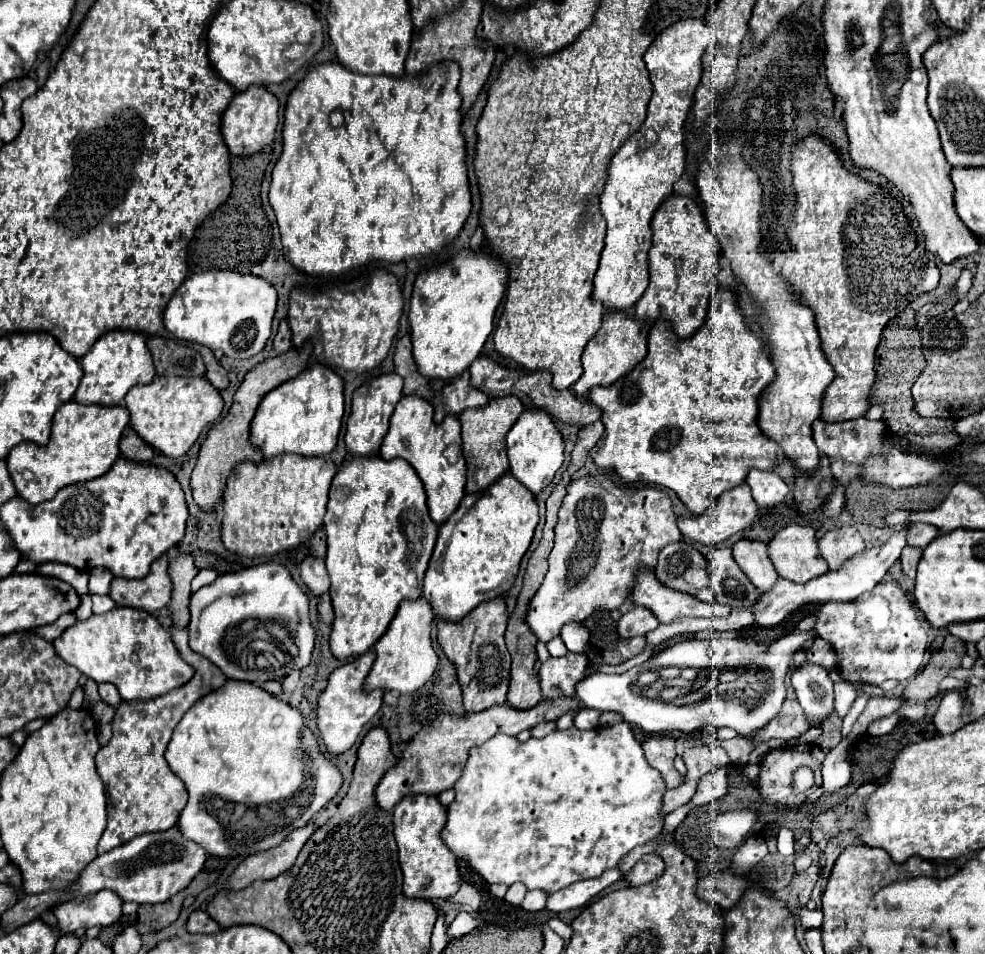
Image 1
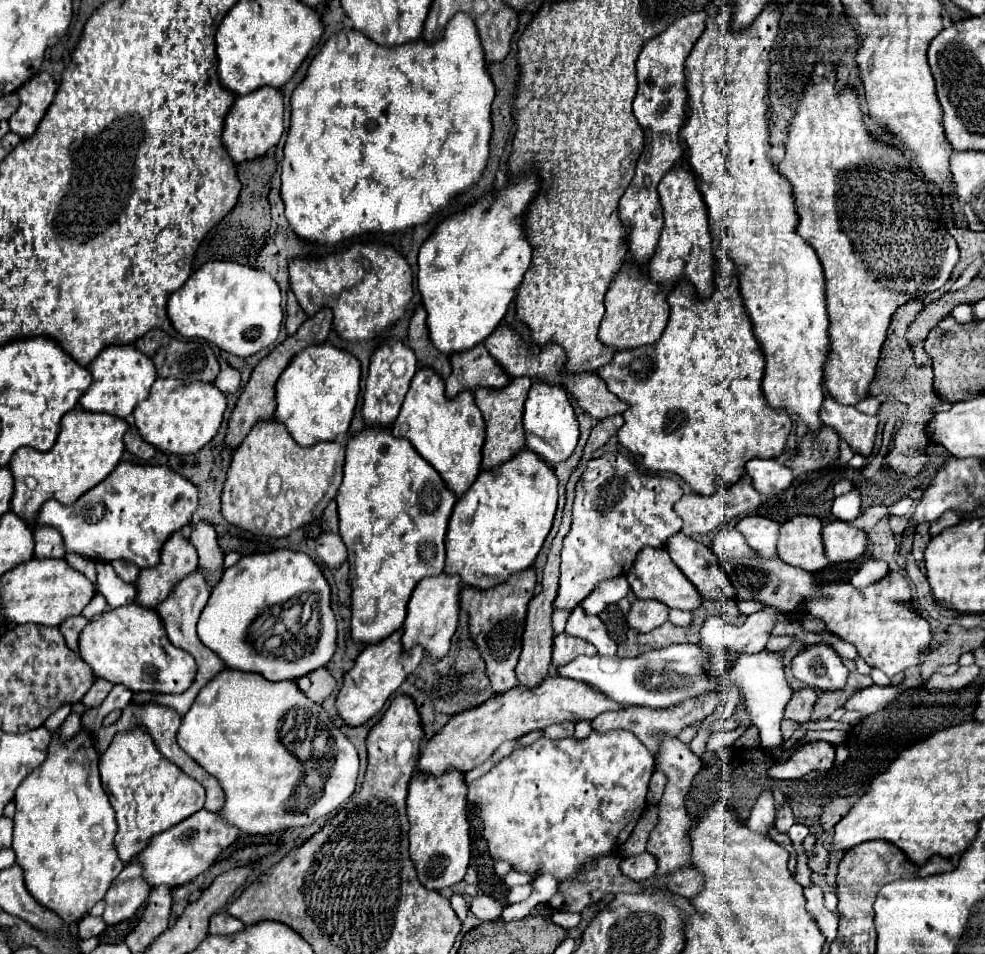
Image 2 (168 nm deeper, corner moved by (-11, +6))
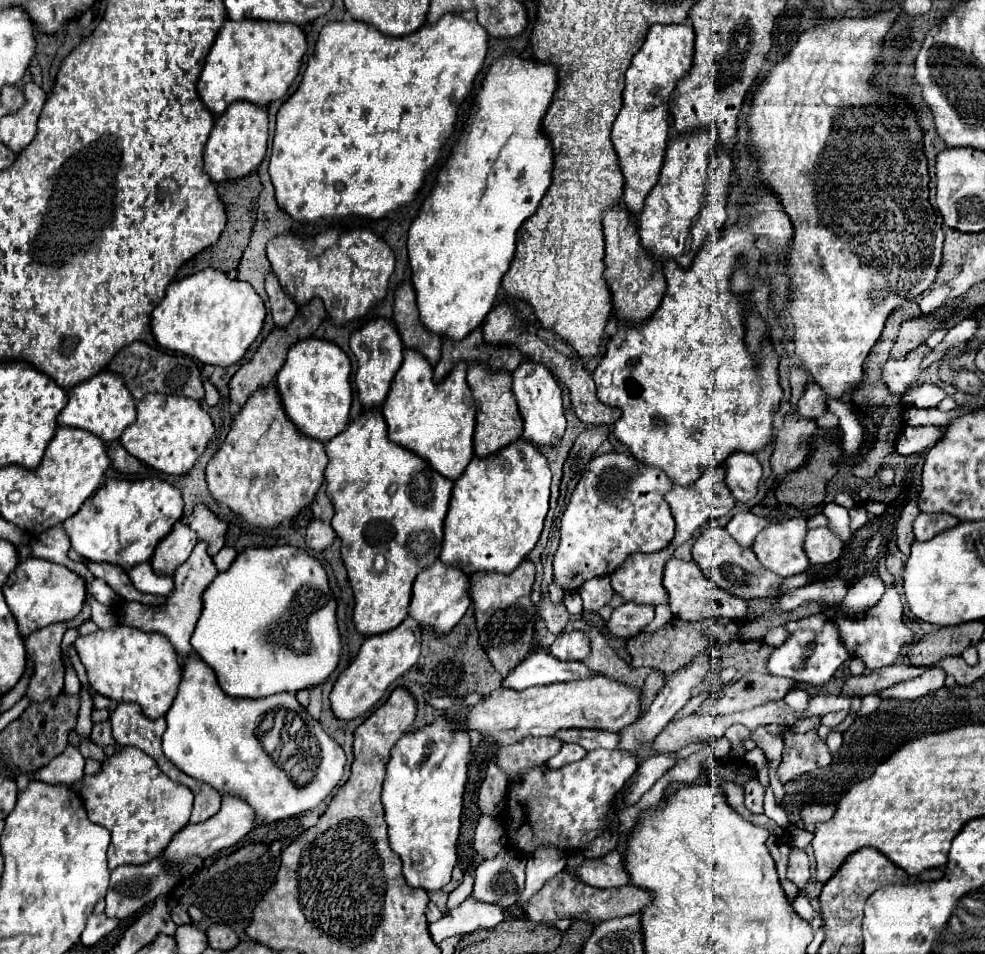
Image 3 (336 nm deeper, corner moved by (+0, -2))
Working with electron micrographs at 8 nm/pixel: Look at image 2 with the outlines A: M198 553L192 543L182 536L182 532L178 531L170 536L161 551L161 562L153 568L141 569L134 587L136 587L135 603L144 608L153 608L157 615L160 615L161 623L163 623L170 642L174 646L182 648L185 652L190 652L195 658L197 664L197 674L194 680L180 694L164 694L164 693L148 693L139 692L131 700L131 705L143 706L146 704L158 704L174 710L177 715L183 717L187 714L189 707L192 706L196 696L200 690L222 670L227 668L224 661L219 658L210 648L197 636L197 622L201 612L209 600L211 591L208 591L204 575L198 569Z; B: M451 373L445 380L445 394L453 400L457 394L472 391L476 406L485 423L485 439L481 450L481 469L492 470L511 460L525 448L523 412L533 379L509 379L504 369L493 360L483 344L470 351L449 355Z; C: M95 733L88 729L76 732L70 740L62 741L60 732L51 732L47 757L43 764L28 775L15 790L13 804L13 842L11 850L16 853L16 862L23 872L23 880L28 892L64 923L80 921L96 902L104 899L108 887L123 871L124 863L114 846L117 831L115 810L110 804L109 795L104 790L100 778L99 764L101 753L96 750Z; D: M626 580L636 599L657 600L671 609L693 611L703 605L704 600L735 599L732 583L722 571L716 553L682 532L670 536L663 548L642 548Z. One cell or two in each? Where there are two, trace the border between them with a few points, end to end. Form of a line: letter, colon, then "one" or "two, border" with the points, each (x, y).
A: two, border (196, 569), (184, 577), (155, 608)
B: two, border (510, 380), (504, 387), (499, 389), (479, 387), (473, 393)
C: one
D: two, border (665, 546), (671, 561), (704, 599)

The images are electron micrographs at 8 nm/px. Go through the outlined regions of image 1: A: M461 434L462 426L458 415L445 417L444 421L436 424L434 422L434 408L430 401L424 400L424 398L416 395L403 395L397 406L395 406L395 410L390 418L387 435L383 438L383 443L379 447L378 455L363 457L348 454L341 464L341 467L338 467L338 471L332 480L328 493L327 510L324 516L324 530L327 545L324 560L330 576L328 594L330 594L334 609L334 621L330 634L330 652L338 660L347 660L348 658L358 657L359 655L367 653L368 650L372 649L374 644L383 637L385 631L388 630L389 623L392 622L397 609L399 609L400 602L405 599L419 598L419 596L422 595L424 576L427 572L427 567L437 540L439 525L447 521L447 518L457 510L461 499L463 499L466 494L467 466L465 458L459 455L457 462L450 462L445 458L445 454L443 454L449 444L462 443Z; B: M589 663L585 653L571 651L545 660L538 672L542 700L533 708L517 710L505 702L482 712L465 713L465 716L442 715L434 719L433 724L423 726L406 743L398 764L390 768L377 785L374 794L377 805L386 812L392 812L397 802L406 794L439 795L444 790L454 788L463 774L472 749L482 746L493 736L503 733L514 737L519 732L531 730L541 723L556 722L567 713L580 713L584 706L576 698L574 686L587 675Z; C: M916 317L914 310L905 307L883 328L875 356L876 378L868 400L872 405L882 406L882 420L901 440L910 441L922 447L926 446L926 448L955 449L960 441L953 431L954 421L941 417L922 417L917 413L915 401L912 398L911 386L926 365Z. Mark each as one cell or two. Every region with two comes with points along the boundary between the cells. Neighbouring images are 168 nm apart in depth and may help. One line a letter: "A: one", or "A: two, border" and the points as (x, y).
A: two, border (378, 455), (385, 459), (402, 457), (414, 469), (423, 484), (429, 515), (438, 525)
B: two, border (542, 697), (557, 697), (561, 695), (575, 697)
C: one

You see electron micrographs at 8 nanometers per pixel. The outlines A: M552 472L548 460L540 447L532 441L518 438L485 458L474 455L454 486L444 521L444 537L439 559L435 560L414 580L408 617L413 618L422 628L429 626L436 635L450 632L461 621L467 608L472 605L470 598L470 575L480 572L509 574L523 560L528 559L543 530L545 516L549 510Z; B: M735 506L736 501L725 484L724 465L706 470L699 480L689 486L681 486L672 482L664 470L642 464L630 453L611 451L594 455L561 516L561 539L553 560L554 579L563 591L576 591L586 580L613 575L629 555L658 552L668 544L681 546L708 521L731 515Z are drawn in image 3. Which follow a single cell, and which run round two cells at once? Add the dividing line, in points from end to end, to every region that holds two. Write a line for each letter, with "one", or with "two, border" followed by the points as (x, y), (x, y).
A: two, border (439, 559), (460, 568), (469, 575)
B: two, border (674, 483), (664, 494), (664, 499), (675, 522), (670, 543)

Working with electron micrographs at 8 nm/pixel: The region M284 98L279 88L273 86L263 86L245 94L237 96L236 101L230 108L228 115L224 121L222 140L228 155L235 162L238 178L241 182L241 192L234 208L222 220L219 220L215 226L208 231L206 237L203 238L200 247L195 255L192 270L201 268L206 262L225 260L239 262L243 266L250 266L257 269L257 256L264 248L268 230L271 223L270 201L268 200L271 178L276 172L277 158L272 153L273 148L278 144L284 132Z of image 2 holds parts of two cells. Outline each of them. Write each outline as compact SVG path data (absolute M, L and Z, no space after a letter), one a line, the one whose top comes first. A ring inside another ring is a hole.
M263 86L250 94L237 96L224 121L222 140L228 155L237 165L272 152L283 135L284 127L283 94L279 88Z
M272 152L259 158L239 162L236 165L241 192L234 208L208 231L195 255L192 270L201 268L206 262L225 260L239 262L243 266L257 269L257 256L264 248L271 223L270 201L268 200L271 178L276 172L277 158Z

